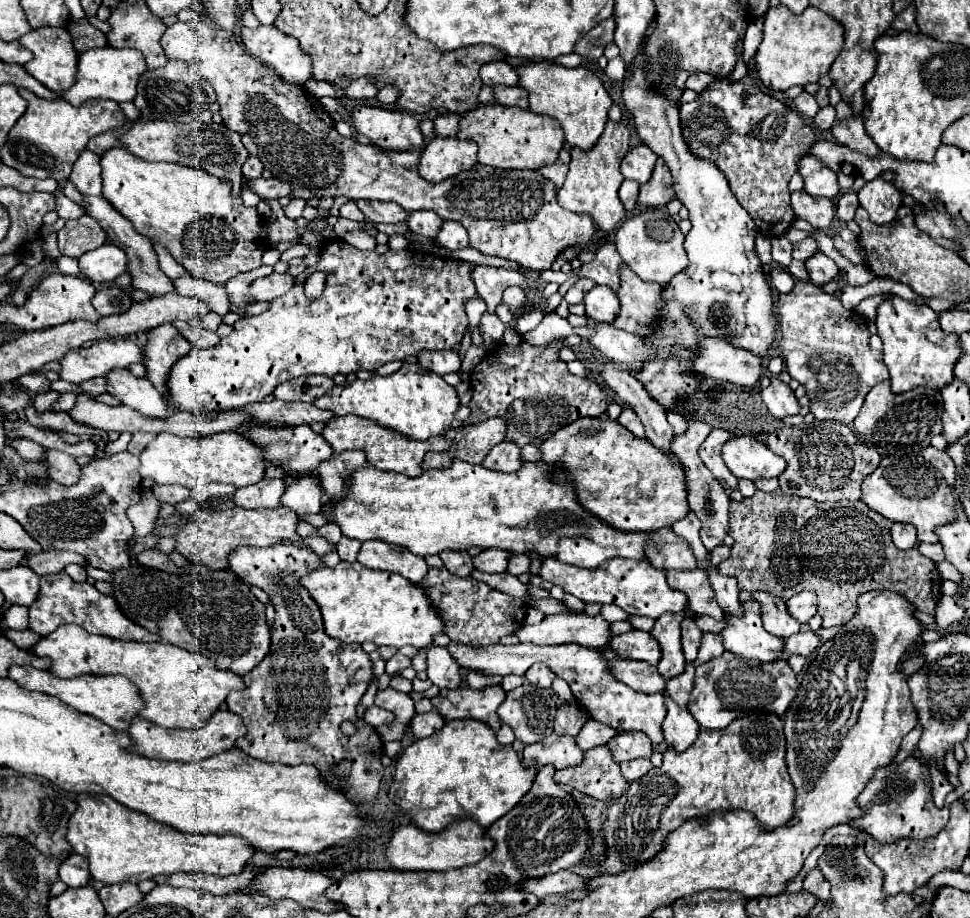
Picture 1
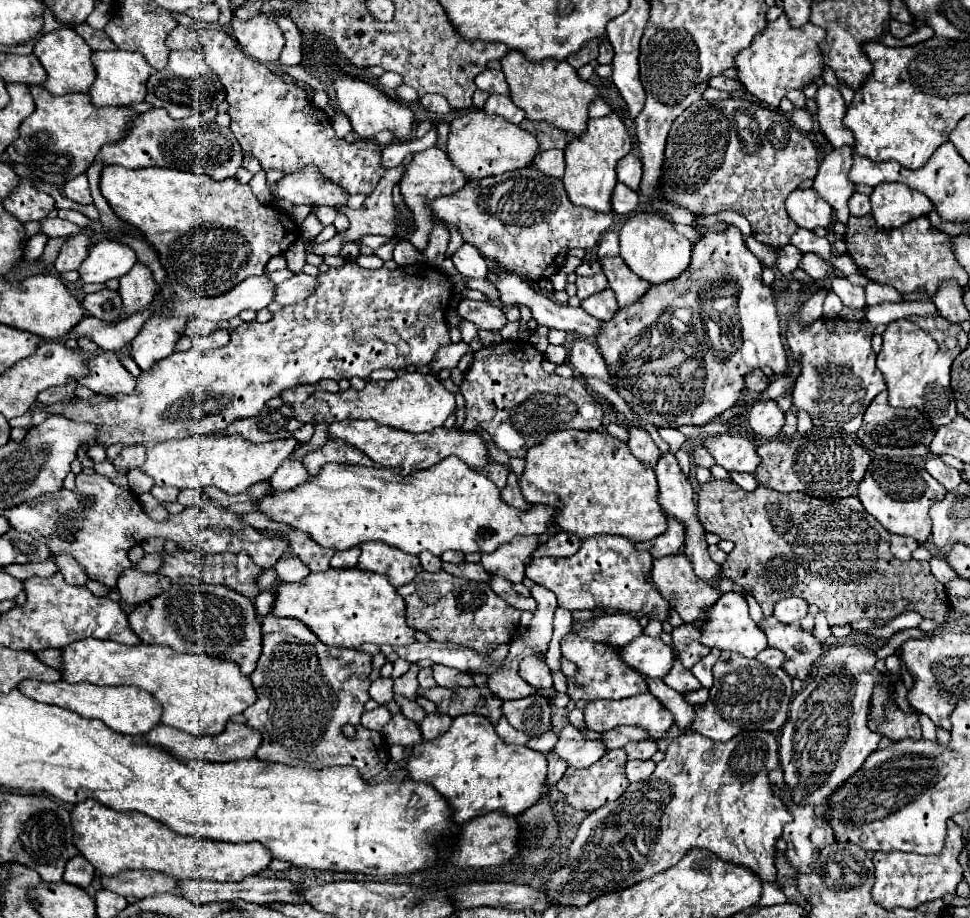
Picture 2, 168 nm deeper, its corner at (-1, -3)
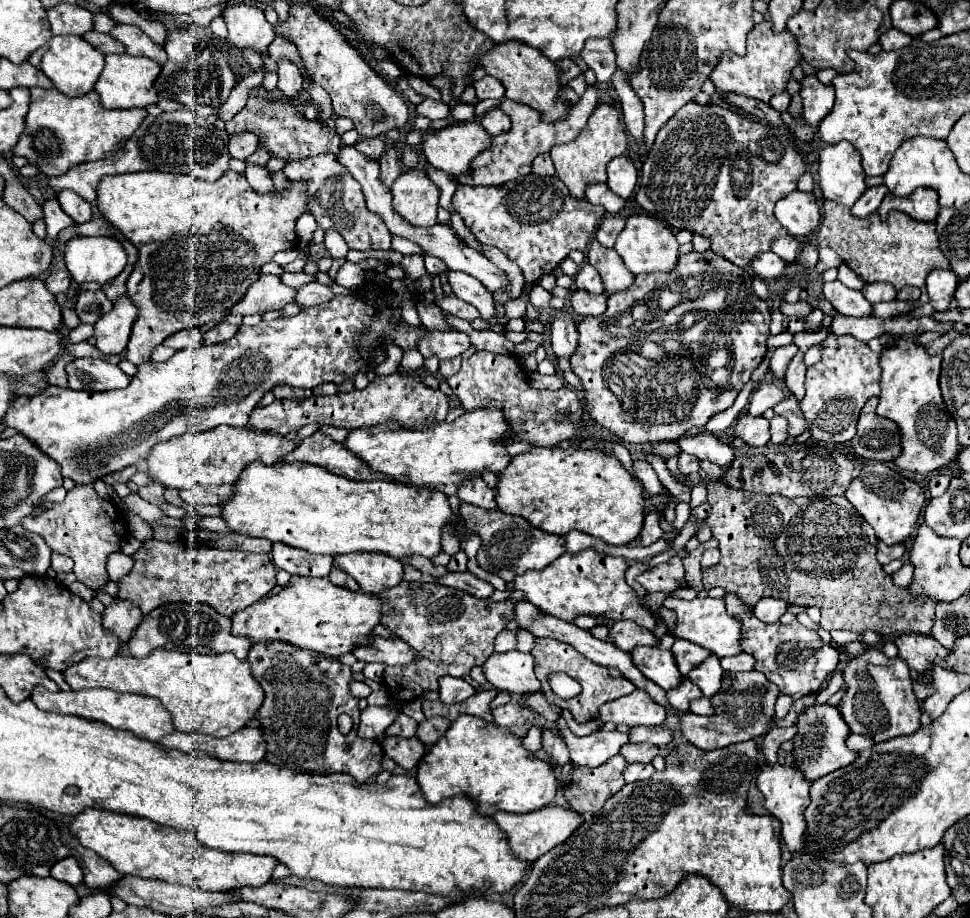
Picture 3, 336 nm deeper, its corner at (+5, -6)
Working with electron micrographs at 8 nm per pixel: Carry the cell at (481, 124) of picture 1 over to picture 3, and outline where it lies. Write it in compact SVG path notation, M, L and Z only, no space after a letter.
M457 122L457 124L449 124L441 130L435 132L427 132L423 136L423 154L427 158L429 164L433 164L435 168L447 170L451 176L459 178L459 176L469 176L473 172L471 162L475 156L479 156L481 152L485 152L491 146L491 134L479 124L479 122Z

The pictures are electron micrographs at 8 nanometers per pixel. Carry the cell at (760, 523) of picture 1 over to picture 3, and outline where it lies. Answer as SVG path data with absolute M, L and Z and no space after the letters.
M709 480L707 484L707 502L711 504L711 512L709 516L703 520L703 526L711 528L713 538L719 540L719 550L721 550L721 560L717 566L711 568L703 568L703 586L705 590L711 590L713 586L721 586L727 592L737 592L745 604L755 606L761 598L779 598L785 600L787 604L797 604L797 606L817 606L821 610L821 622L819 626L827 632L831 630L853 630L853 632L865 632L865 630L873 630L879 632L883 636L889 634L907 634L907 632L915 632L915 634L931 634L931 628L935 624L935 600L933 598L919 598L915 596L909 588L899 588L897 584L893 584L893 578L883 570L883 566L877 562L877 542L879 538L875 536L873 528L865 522L863 516L857 514L857 510L851 506L851 502L845 496L817 496L817 498L785 498L785 496L767 496L767 494L755 494L755 492L745 492L745 490L735 490L729 488L723 480Z

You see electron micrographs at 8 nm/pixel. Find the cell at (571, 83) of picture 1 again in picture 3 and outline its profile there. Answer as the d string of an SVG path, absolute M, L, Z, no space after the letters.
M507 40L501 42L493 48L493 52L489 52L489 56L483 56L479 60L481 66L485 66L487 74L495 76L497 80L501 80L501 84L507 90L507 98L515 100L515 102L525 102L527 106L531 106L533 110L537 110L541 114L541 120L547 122L555 122L555 120L565 120L569 114L571 104L569 102L559 102L559 90L561 80L559 80L559 68L555 62L551 62L547 56L543 56L537 48L527 46L523 42L517 40Z

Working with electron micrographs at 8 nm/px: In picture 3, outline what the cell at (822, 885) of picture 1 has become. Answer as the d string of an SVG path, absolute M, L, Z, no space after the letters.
M763 764L761 774L757 778L757 788L761 790L765 798L765 808L781 820L781 836L783 842L787 844L791 854L803 852L805 848L805 832L807 832L807 822L805 822L805 808L809 806L809 782L801 776L801 772L793 770L791 766L781 766L781 764Z

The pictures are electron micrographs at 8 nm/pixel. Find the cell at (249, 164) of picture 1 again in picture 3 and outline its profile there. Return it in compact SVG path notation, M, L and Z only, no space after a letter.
M241 132L241 134L231 134L231 142L229 142L229 152L233 158L237 160L245 160L247 156L251 156L257 150L257 136L249 134L249 132Z

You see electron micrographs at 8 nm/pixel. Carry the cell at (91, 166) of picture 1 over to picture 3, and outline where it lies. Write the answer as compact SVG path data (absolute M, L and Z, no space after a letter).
M61 190L57 192L57 200L61 204L61 208L77 222L89 222L91 220L91 204L87 200L81 200L81 196L77 196L71 190Z

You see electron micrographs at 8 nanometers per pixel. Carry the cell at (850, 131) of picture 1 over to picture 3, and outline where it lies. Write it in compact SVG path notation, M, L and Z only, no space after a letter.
M805 76L801 80L801 98L803 98L803 118L809 126L817 128L821 120L831 112L835 102L835 92L831 86L825 86L817 76Z

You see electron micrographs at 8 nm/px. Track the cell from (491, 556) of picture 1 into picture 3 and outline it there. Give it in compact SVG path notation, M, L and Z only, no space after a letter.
M461 502L459 504L459 514L465 516L465 520L469 520L469 524L473 524L473 528L477 528L483 544L477 552L477 564L491 572L491 574L499 574L499 572L509 572L509 582L527 570L541 570L547 564L551 564L553 560L557 560L565 550L561 544L561 536L549 536L549 532L541 532L539 528L533 528L525 518L521 516L511 516L505 514L501 510L483 510L479 506L471 506Z

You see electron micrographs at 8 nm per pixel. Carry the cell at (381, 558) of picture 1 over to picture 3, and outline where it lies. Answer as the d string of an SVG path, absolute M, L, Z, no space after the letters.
M351 552L345 556L335 556L333 566L353 576L367 594L379 594L385 588L393 588L403 582L401 560L387 554Z

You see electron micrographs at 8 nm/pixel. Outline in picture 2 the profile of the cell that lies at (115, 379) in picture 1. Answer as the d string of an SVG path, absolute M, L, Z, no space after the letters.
M105 351L101 355L87 359L89 373L87 377L79 377L79 385L91 389L93 393L101 393L107 397L135 391L135 377L121 365L115 351Z

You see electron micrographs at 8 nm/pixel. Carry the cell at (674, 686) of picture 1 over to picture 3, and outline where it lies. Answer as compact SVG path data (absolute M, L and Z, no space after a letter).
M695 698L693 702L691 702L691 708L689 708L693 714L705 714L705 716L709 716L709 714L713 714L713 706L709 704L709 700L707 698Z

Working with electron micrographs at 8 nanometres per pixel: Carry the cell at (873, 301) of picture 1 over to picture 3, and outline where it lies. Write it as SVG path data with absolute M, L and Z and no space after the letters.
M865 284L863 286L863 296L875 304L875 302L889 302L889 300L894 300L897 295L897 291L891 284Z

